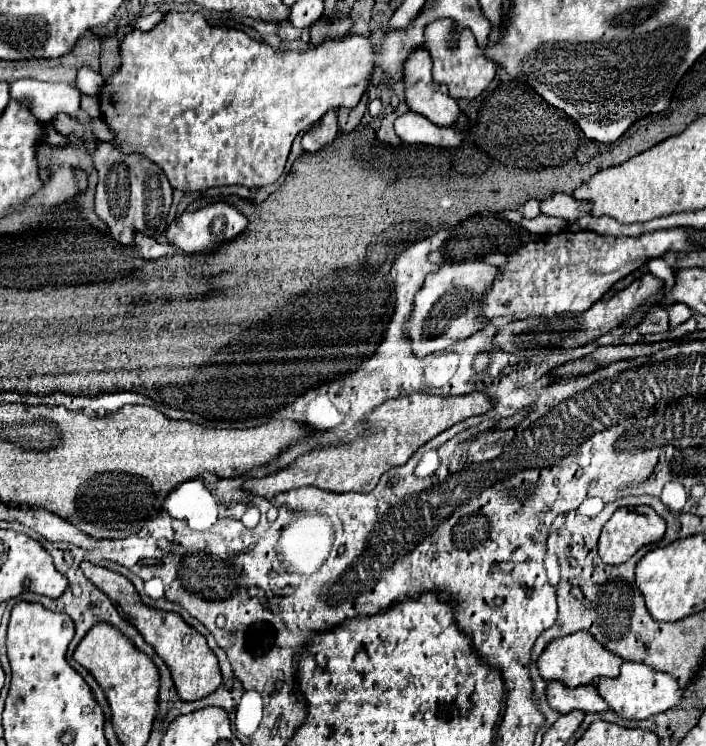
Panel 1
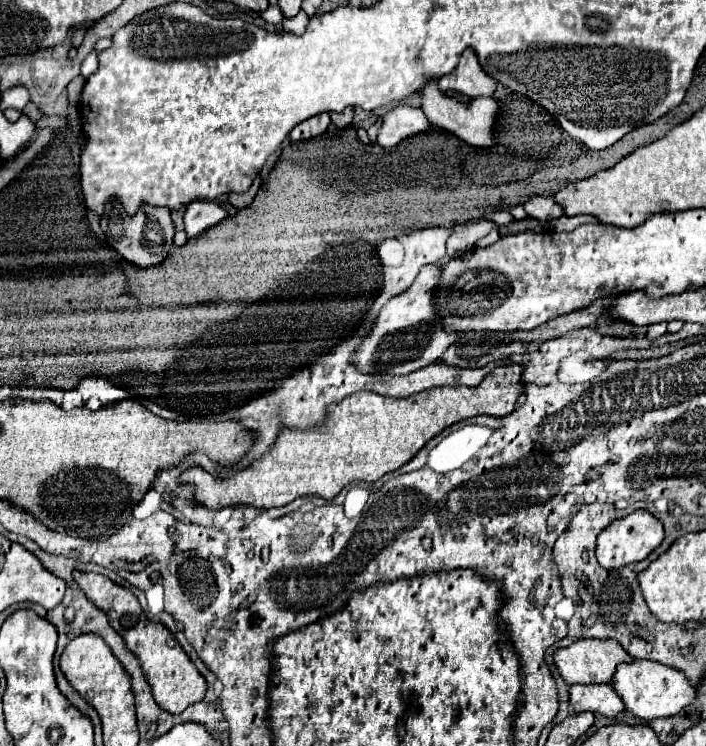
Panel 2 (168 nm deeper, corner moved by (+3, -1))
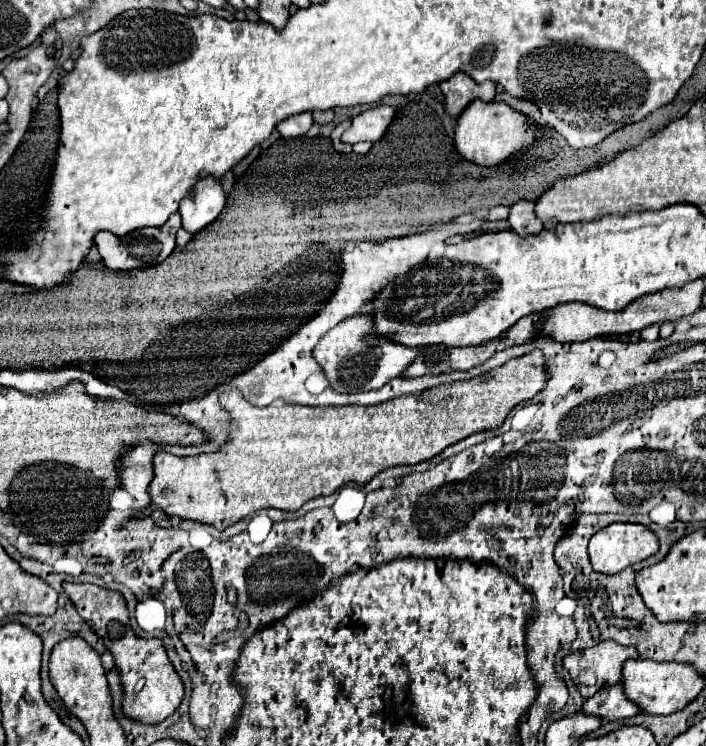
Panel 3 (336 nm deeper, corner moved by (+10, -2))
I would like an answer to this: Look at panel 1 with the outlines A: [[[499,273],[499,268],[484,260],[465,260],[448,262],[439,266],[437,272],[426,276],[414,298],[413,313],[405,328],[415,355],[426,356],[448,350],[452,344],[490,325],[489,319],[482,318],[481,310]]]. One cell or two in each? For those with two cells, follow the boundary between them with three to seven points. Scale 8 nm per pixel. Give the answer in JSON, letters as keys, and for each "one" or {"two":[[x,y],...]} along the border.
{"A":"one"}

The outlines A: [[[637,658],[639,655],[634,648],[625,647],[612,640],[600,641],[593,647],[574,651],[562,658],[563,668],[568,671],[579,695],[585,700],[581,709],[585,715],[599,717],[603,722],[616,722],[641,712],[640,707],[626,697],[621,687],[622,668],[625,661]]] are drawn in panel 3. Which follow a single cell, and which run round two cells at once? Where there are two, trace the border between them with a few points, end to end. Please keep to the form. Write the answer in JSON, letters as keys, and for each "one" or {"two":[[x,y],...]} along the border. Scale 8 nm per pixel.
{"A":{"two":[[620,684],[616,683],[599,688],[585,700]]}}

